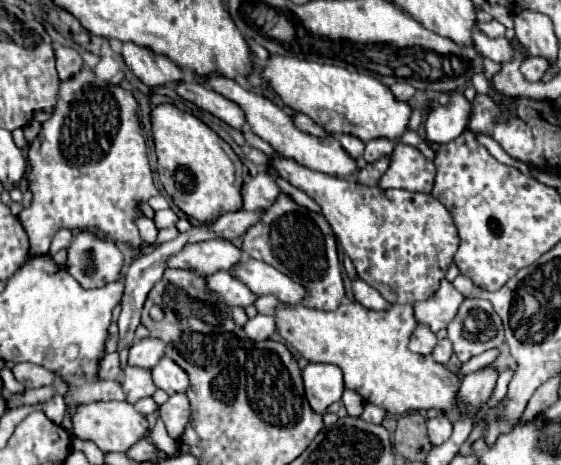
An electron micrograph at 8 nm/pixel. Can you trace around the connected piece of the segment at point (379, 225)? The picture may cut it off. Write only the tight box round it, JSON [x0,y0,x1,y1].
[267,154,459,304]

